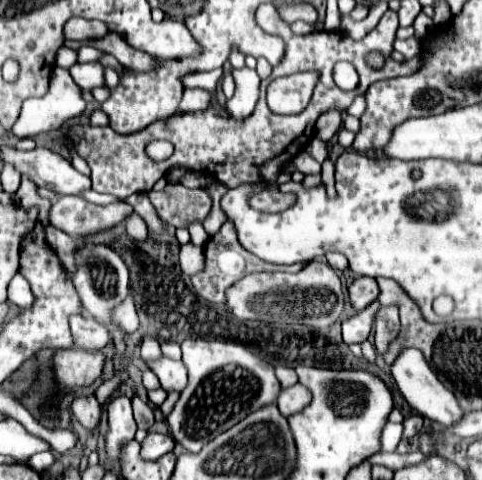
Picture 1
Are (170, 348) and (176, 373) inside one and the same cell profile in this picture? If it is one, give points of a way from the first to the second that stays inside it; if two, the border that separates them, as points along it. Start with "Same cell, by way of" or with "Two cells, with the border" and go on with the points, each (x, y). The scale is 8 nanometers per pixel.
Two cells, with the border (162, 355), (167, 356), (172, 360), (182, 360)

